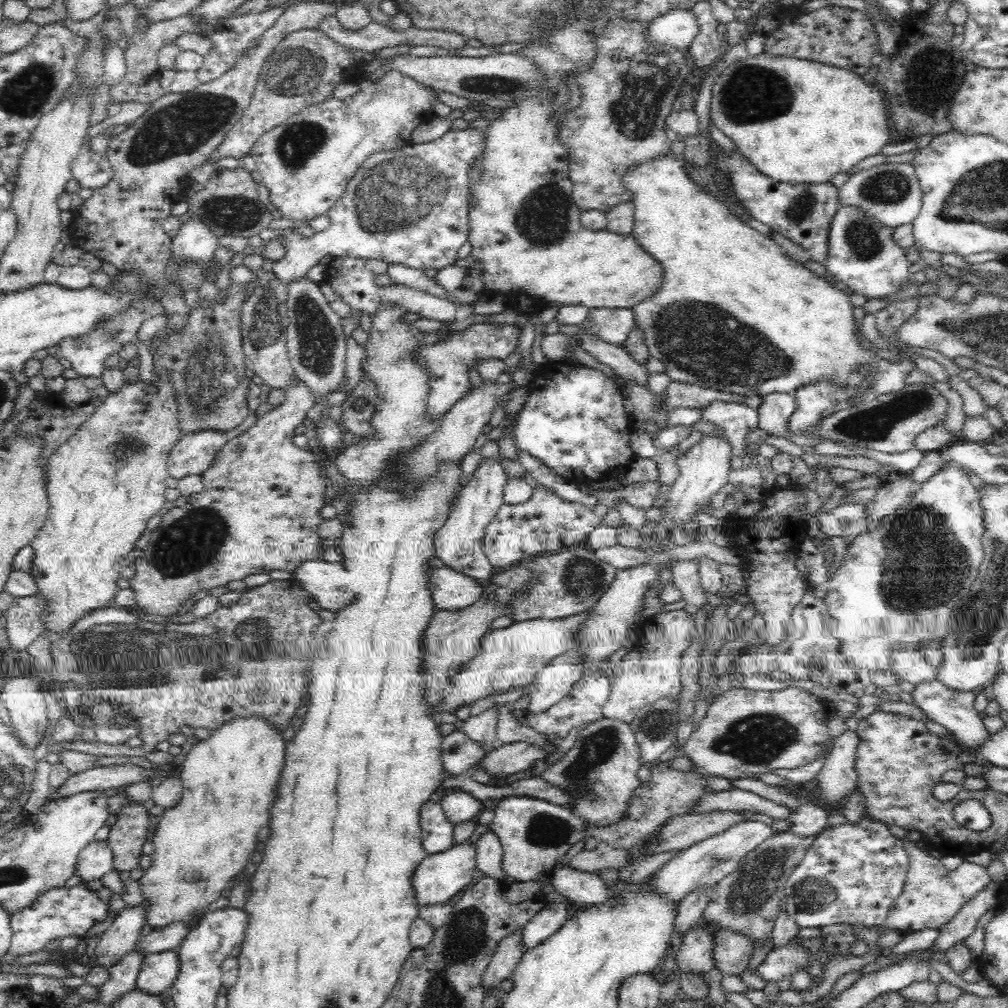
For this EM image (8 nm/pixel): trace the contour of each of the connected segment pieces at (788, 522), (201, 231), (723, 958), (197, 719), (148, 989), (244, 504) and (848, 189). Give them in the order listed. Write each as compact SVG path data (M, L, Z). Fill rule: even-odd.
M774 486L765 492L761 498L761 508L749 519L742 519L733 513L724 518L725 523L714 526L716 529L719 528L724 536L733 540L733 550L743 557L740 567L748 571L750 580L746 583L745 593L766 623L764 641L768 645L780 645L787 641L786 634L793 626L792 613L806 593L806 575L795 567L797 546L808 538L805 521L802 519L808 504L806 501L801 486ZM794 553L795 557L791 558Z
M192 217L183 223L180 232L173 237L172 256L167 270L173 272L175 263L182 258L191 258L196 263L209 262L218 247L218 237L198 217Z
M730 930L714 931L712 960L722 975L739 975L747 969L755 950L748 937Z
M270 579L267 583L246 589L243 591L242 596L235 602L232 602L228 606L220 606L212 614L208 614L206 618L196 619L196 622L191 624L178 624L176 622L170 624L152 624L152 622L142 622L134 616L133 611L129 609L122 609L119 607L100 608L85 613L80 621L77 621L71 629L68 630L64 637L58 638L58 640L52 642L50 646L50 655L52 656L52 672L50 672L49 682L68 682L68 680L74 680L78 684L78 688L82 686L82 680L80 680L80 668L82 668L82 676L86 678L86 684L92 684L92 688L132 688L132 690L138 690L138 694L130 694L130 706L134 706L134 710L129 714L136 719L141 726L137 736L140 738L142 745L139 748L144 751L152 752L155 747L163 740L167 740L168 736L179 732L180 726L191 726L193 728L218 728L220 725L226 724L228 721L234 720L236 717L248 718L248 717L261 717L261 720L269 722L270 725L275 726L278 730L284 730L288 726L288 720L290 716L301 716L306 714L307 700L310 692L308 688L312 686L312 666L354 666L354 664L312 664L314 660L318 660L318 652L322 650L344 650L344 648L322 648L322 642L320 640L320 628L326 624L326 622L332 622L332 620L320 620L316 614L316 607L313 606L312 600L309 594L302 590L294 580L274 580Z
M177 949L146 955L137 976L136 989L150 995L165 993L176 980L179 964Z
M293 376L293 386L285 392L286 398L279 407L275 407L272 412L268 412L266 416L258 419L246 432L235 437L234 440L230 439L213 458L213 463L205 470L202 475L204 488L196 495L190 495L187 498L185 505L180 507L171 508L163 517L162 522L151 531L151 537L148 544L143 548L143 555L138 557L130 557L127 563L130 563L130 567L134 570L134 575L128 579L129 588L134 591L135 605L133 607L134 612L143 612L144 614L158 614L163 617L173 618L179 612L187 608L190 597L194 596L199 590L208 590L213 592L220 585L228 584L232 580L243 580L250 574L268 573L270 570L286 570L286 572L292 573L302 564L302 562L310 559L320 559L320 552L324 542L320 535L316 533L319 529L319 524L323 522L323 518L320 517L320 508L325 505L324 493L326 492L326 482L322 482L320 478L321 466L318 466L316 458L310 456L308 452L304 452L303 449L297 446L292 446L292 437L294 435L294 428L298 424L302 424L302 420L306 418L308 410L315 406L315 395L309 386L298 378Z
M884 163L853 174L840 188L837 206L854 205L890 229L911 223L922 207L922 191L911 163Z

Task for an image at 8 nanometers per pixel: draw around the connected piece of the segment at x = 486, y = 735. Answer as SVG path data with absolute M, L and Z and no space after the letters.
M496 702L477 716L470 716L464 723L462 730L474 740L480 743L486 751L492 751L502 745L497 735L497 722L499 708L506 705L512 707L508 702Z

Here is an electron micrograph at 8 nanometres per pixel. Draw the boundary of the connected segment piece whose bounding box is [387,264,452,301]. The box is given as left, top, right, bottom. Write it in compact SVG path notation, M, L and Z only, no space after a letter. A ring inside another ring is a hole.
M399 264L387 266L387 273L395 284L404 284L416 290L427 291L438 298L452 301L449 294L435 281L436 276L430 278L423 271Z

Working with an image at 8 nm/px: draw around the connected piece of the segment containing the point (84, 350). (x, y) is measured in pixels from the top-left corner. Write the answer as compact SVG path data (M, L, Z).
M134 307L125 313L116 315L113 319L98 323L88 334L78 338L65 338L59 344L58 354L71 362L71 368L78 376L100 377L106 368L104 366L104 359L108 358L110 354L118 352L122 344L126 344L126 342L131 342L135 339L142 322L141 311L142 309L140 307L138 309Z

